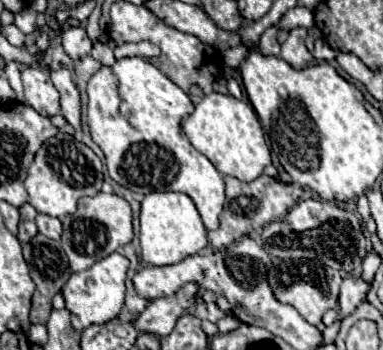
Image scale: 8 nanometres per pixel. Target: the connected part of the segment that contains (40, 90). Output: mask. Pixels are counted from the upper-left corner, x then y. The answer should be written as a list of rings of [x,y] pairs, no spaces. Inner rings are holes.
[[[25,67],[21,71],[27,105],[45,117],[59,113],[59,91],[53,87],[49,73],[43,67]]]

